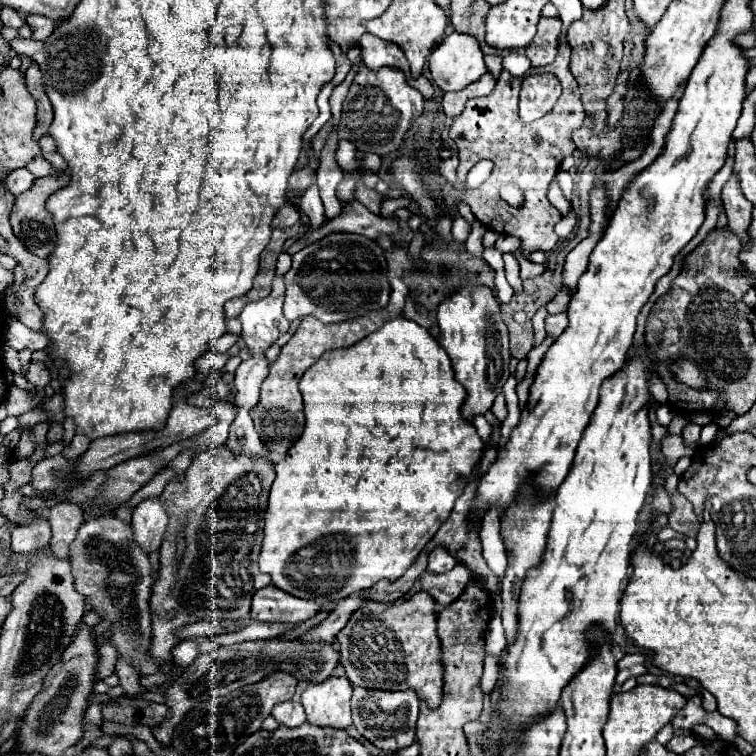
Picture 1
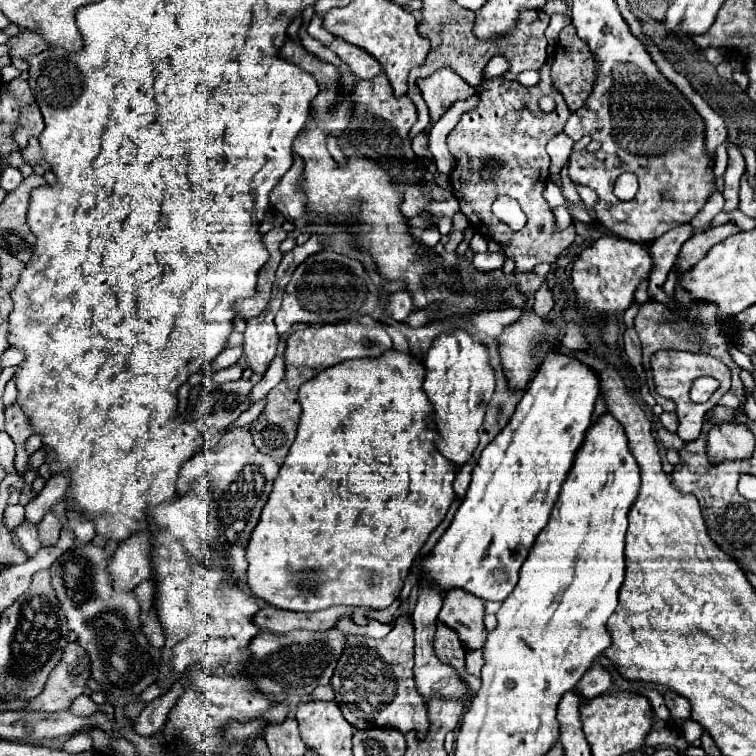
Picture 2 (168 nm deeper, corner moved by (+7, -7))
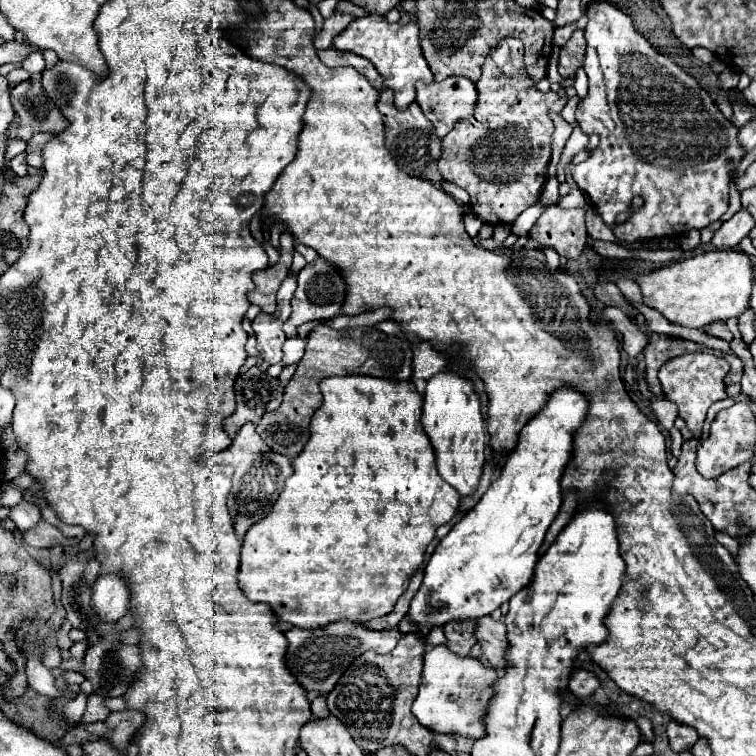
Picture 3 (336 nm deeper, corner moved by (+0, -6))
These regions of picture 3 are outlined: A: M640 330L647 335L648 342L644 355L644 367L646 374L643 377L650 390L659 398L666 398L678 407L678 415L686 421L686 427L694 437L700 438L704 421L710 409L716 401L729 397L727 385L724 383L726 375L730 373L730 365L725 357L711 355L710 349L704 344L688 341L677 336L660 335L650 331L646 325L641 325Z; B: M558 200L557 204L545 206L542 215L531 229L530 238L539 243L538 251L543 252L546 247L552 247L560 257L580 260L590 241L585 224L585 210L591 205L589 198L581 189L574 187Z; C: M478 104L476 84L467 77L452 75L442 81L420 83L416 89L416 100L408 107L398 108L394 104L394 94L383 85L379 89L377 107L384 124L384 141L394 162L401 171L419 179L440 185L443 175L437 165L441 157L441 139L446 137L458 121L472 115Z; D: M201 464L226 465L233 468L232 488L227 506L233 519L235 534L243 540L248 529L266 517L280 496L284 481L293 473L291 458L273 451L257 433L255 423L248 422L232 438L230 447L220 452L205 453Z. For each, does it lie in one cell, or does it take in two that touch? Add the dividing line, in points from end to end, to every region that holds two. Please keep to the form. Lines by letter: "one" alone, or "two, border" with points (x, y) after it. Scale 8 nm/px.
A: two, border (707, 353), (701, 350), (686, 351), (671, 356), (661, 365), (657, 377), (665, 397)
B: two, border (556, 204), (562, 208), (583, 207), (585, 209)
C: two, border (415, 101), (430, 122), (433, 132), (440, 140)
D: one

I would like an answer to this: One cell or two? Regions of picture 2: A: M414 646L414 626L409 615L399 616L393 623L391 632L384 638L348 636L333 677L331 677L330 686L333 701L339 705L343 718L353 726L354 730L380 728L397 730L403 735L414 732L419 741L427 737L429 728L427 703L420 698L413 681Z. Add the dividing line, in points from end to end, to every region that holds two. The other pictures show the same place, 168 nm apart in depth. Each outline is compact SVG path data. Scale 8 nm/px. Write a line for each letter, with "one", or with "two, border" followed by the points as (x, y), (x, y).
A: one

